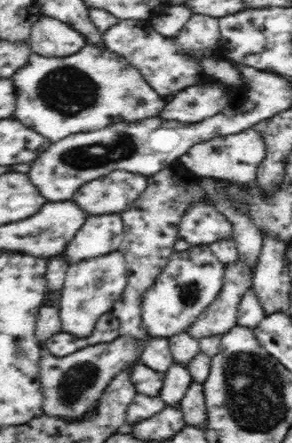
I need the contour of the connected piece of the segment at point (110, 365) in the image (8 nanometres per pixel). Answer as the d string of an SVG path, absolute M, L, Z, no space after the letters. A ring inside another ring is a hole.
M119 336L109 343L95 344L62 357L53 356L51 351L43 346L39 359L39 374L44 414L57 416L61 420L77 420L81 416L91 414L114 376L127 365L139 362L147 342L147 338L132 340Z

